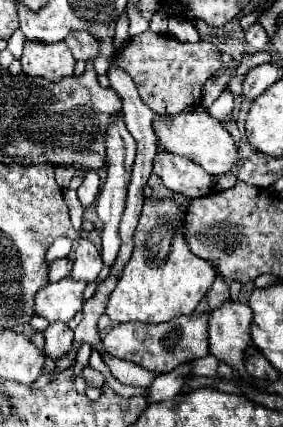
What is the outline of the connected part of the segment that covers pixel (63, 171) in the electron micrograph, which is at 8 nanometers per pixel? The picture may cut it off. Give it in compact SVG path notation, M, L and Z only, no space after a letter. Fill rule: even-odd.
M69 165L55 167L55 179L61 188L67 188L76 169Z

